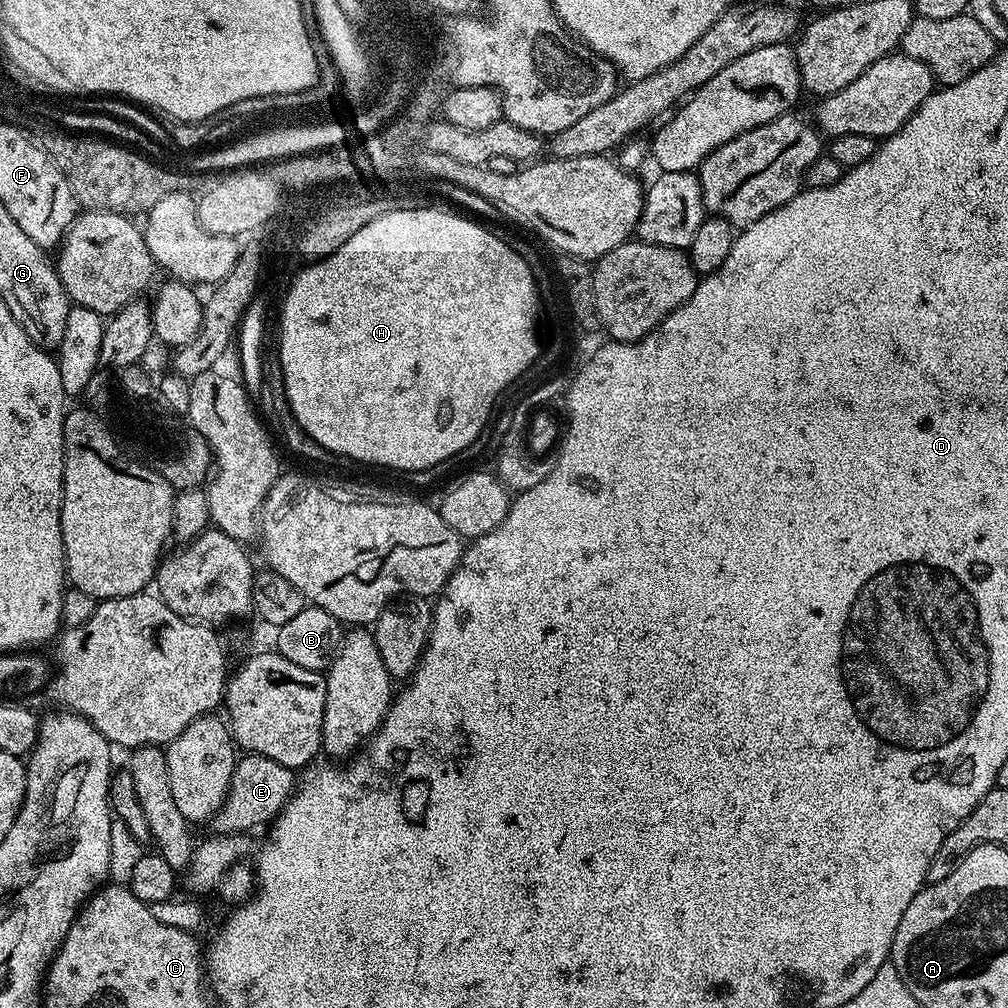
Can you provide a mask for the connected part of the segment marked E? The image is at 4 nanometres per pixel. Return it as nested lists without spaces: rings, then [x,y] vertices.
[[[241,755],[236,762],[236,773],[232,775],[232,787],[228,790],[228,796],[210,821],[211,831],[230,836],[251,833],[251,828],[256,828],[259,824],[267,825],[288,805],[297,784],[293,769],[265,756]]]

